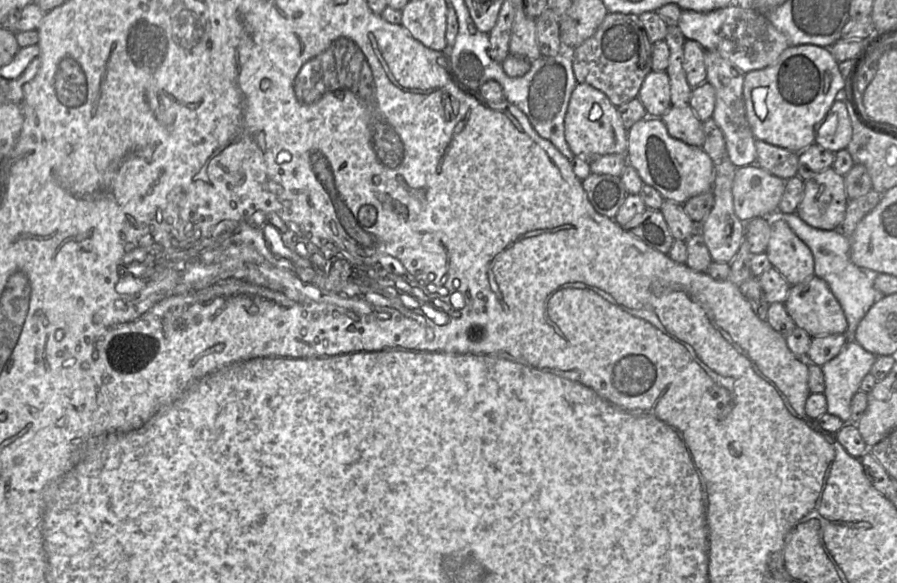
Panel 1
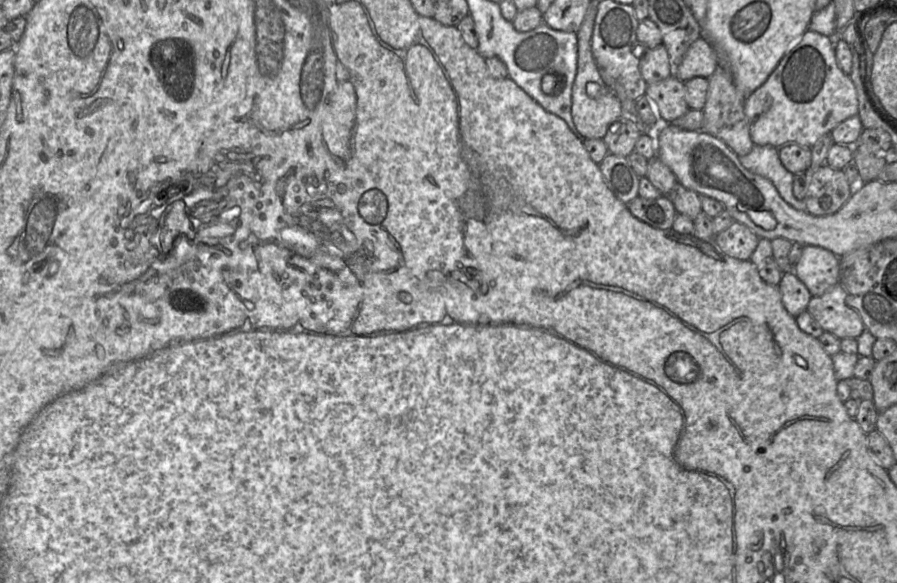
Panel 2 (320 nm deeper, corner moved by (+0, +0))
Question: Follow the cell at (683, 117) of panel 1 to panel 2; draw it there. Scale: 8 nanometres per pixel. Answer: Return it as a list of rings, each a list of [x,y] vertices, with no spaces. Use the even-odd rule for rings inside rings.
[[[673,75],[648,85],[646,96],[654,105],[660,124],[675,123],[689,110],[685,82]]]

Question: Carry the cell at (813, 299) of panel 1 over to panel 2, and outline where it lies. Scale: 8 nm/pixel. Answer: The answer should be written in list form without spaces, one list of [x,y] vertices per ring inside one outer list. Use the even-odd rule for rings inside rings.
[[[840,283],[821,296],[812,296],[806,311],[824,331],[839,340],[857,339],[866,329],[860,314],[847,304],[847,293]]]

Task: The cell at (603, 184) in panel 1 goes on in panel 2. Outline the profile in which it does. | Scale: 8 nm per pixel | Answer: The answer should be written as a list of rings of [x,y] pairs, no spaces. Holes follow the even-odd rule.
[[[609,153],[598,166],[605,184],[619,201],[626,205],[638,196],[640,178],[627,157]]]

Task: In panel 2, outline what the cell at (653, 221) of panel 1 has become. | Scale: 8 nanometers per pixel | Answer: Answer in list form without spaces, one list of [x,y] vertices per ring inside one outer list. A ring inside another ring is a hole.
[[[637,196],[626,206],[633,217],[661,230],[672,229],[677,216],[670,196],[661,196],[657,199],[644,199]]]

